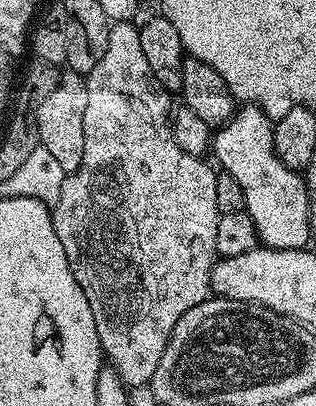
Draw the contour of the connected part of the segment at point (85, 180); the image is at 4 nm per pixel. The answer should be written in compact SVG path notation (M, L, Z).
M129 21L111 24L108 35L108 47L104 47L104 55L100 63L85 74L88 87L88 107L84 110L84 159L80 159L80 167L75 173L67 173L60 187L60 199L52 206L54 230L64 246L64 255L68 255L68 263L72 267L72 275L76 275L76 283L80 283L80 291L88 299L88 307L92 307L92 319L96 319L96 335L100 335L102 352L109 368L120 375L120 379L131 390L149 386L152 375L156 375L156 363L160 363L160 355L164 355L164 347L168 347L168 339L180 323L180 315L184 311L192 311L200 303L211 296L210 270L216 260L216 227L218 226L218 204L216 203L216 179L218 173L210 170L201 157L188 155L176 143L172 128L171 94L154 78L152 67L148 67L148 59L144 59L144 51L140 47L139 26Z

